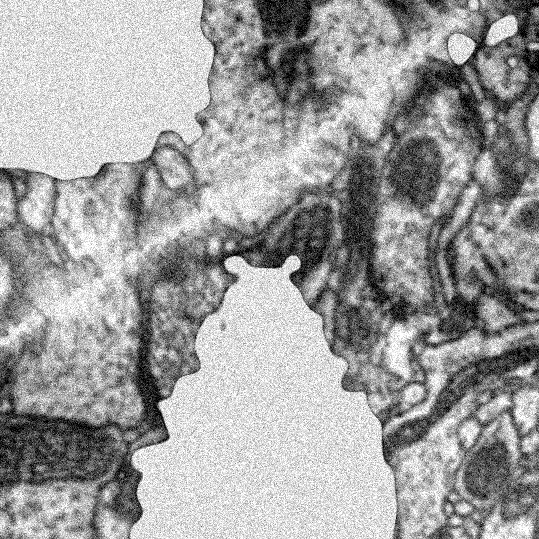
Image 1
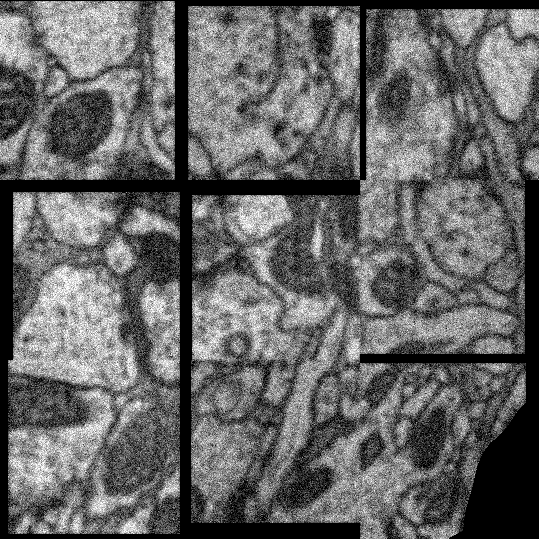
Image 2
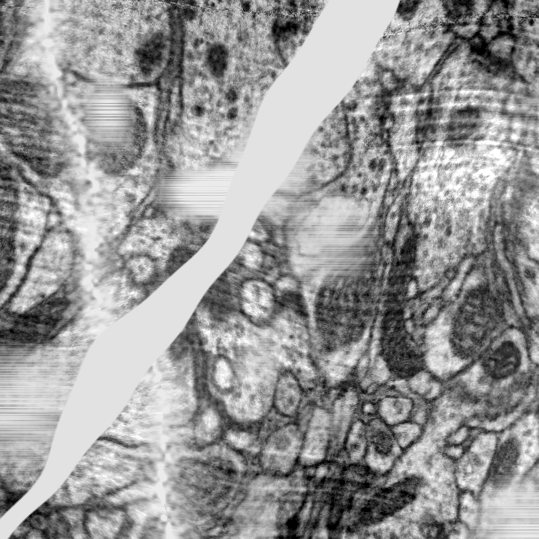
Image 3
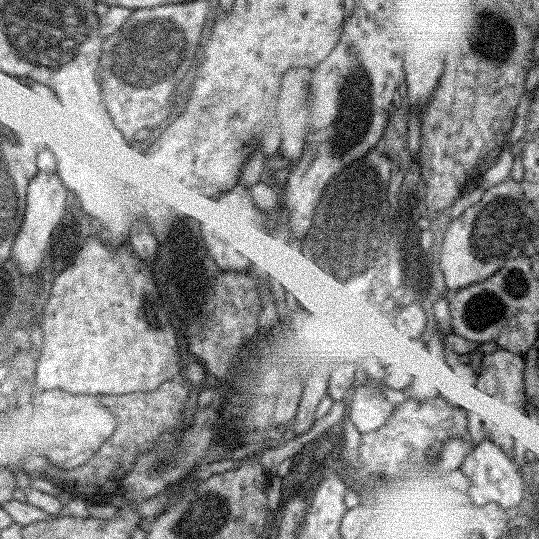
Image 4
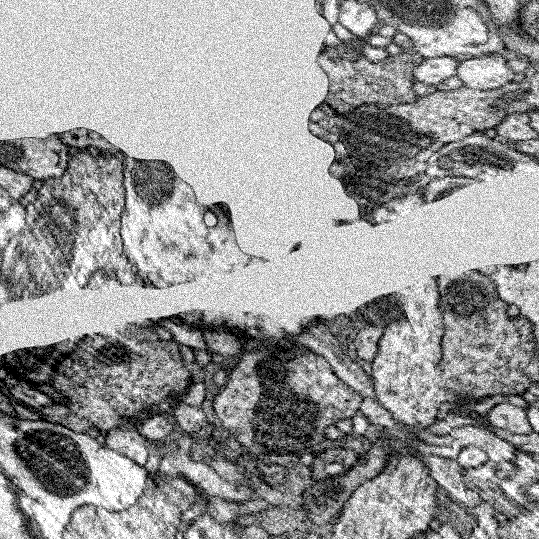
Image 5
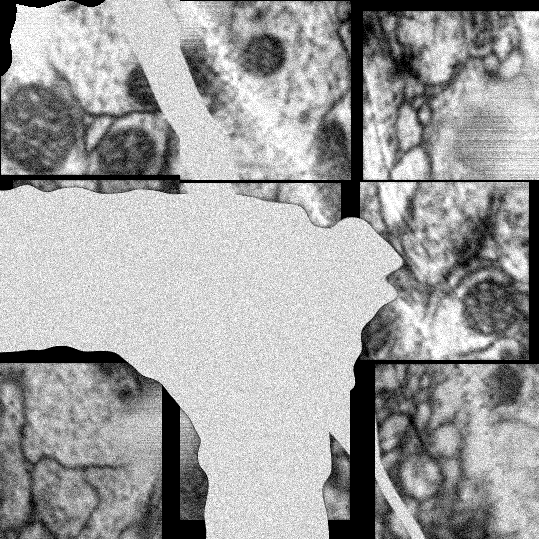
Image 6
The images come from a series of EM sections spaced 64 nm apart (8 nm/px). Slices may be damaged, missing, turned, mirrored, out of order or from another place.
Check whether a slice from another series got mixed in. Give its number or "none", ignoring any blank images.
5

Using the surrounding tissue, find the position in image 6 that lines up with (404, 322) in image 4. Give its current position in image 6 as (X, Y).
(439, 405)

